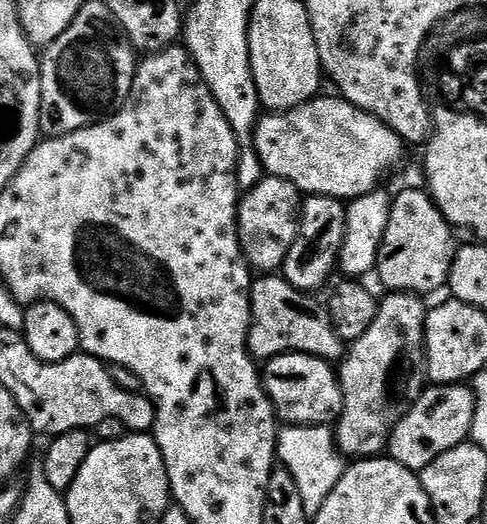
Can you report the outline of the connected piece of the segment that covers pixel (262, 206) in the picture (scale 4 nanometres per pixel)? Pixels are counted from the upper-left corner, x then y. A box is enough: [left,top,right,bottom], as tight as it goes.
[237,177,302,272]

